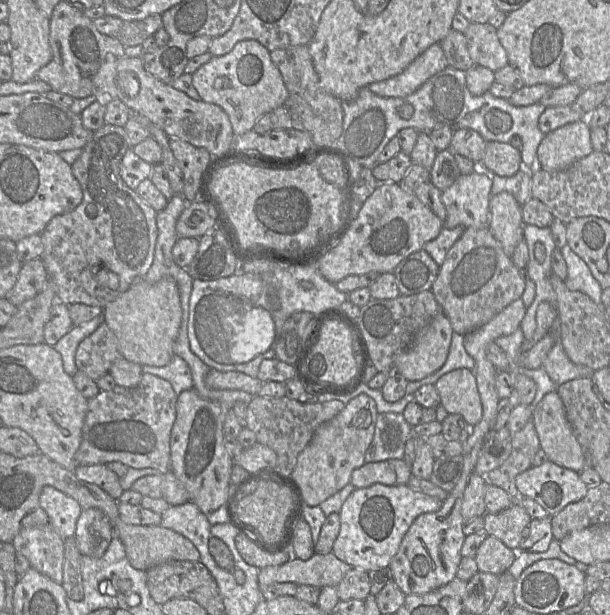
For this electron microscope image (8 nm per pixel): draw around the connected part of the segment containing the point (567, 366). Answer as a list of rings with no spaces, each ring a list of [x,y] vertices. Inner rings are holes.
[[[557,316],[550,331],[555,333],[555,343],[548,352],[542,367],[557,386],[573,379],[591,378],[593,369],[574,364],[566,355],[559,336],[559,327],[560,320]]]

